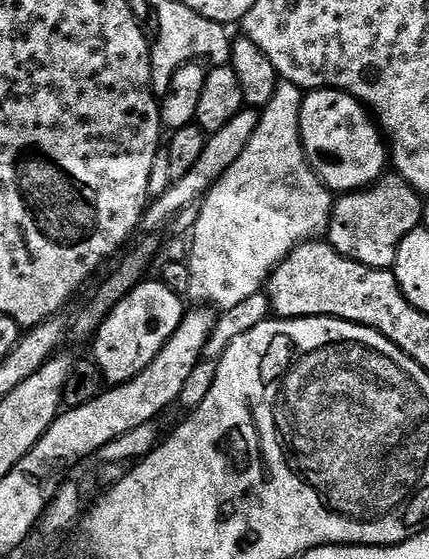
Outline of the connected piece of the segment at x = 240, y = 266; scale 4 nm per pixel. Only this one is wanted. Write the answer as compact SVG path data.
M284 79L278 80L275 87L275 95L271 95L271 103L267 103L265 108L260 110L259 120L255 127L255 135L251 135L251 143L247 143L247 147L243 147L243 155L239 155L239 159L235 159L235 163L231 163L231 167L227 172L213 184L213 188L205 194L200 202L198 211L198 219L191 230L191 244L189 246L189 257L187 269L189 269L189 297L201 307L212 307L217 311L226 311L239 305L245 299L260 294L266 288L269 276L273 274L273 270L280 265L281 260L298 245L305 241L311 241L320 238L322 234L328 230L329 216L333 214L334 194L321 184L320 179L313 174L308 161L305 160L305 152L301 146L301 103L303 100L303 91L297 85L293 85L290 81Z

